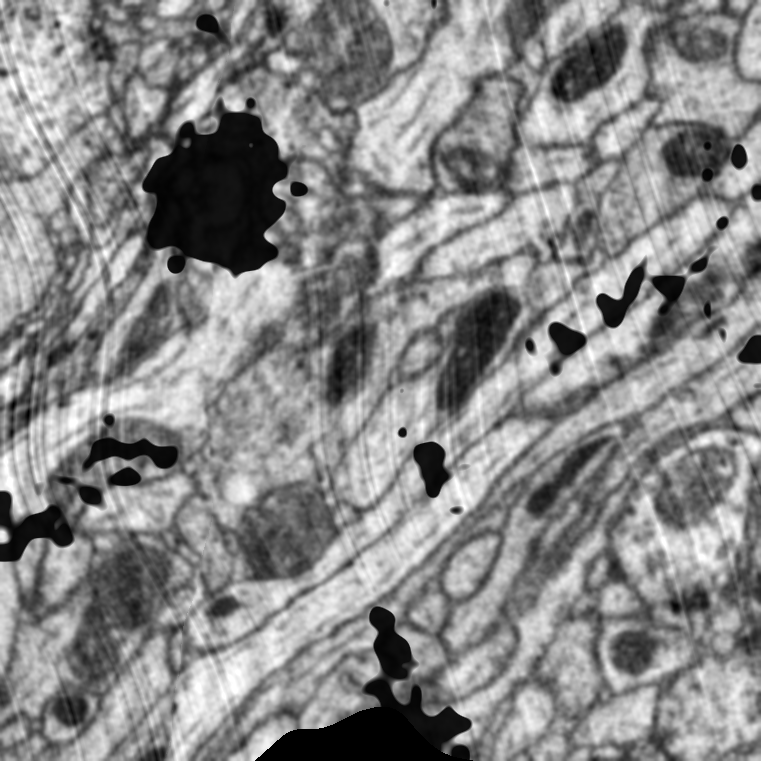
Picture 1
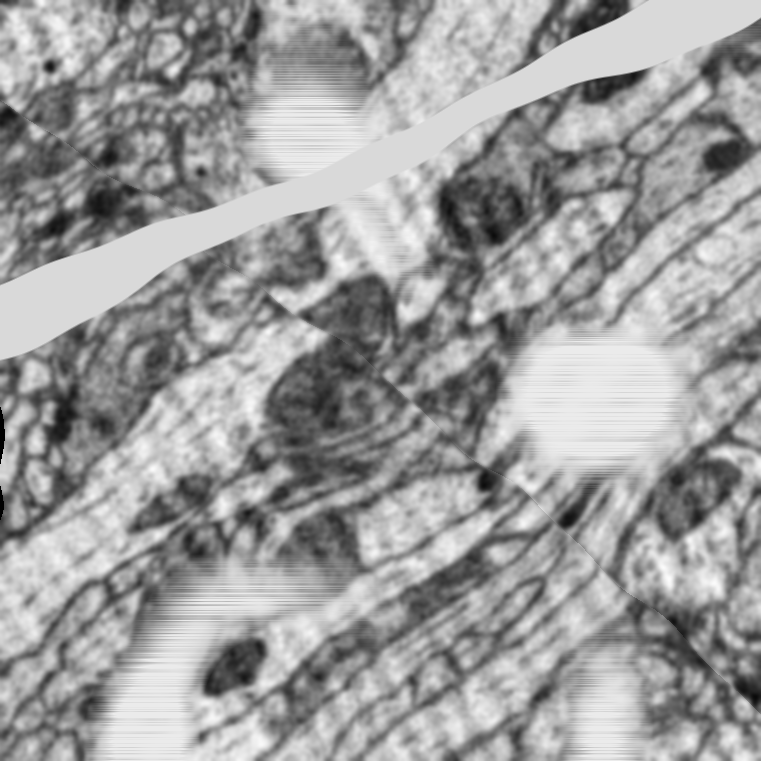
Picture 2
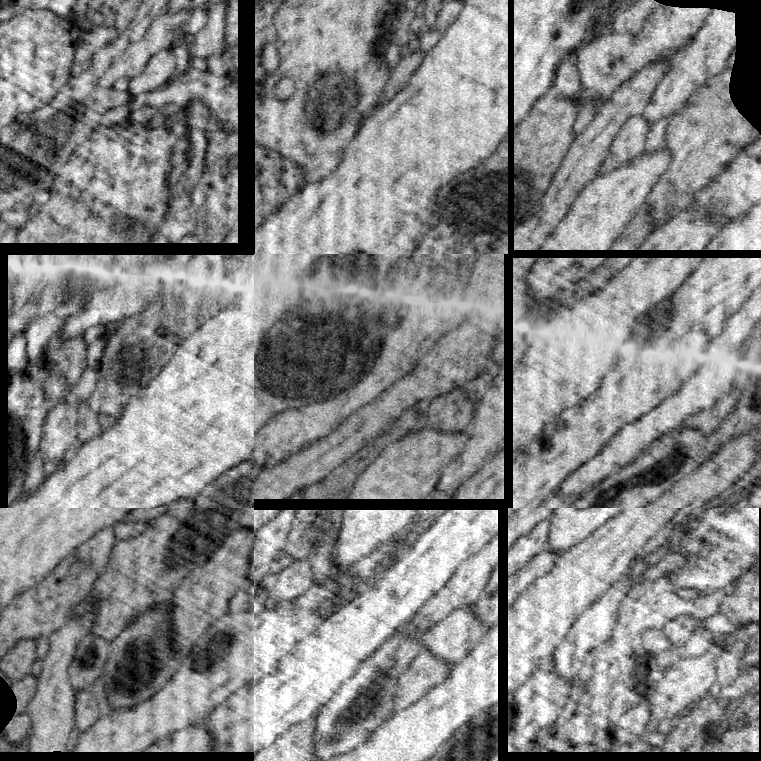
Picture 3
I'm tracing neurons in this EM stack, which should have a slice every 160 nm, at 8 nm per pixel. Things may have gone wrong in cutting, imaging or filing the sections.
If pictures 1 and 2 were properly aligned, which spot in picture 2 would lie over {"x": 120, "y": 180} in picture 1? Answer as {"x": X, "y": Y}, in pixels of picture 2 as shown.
{"x": 104, "y": 126}

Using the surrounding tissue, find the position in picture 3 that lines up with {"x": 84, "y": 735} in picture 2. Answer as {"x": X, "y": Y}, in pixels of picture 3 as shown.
{"x": 69, "y": 692}

